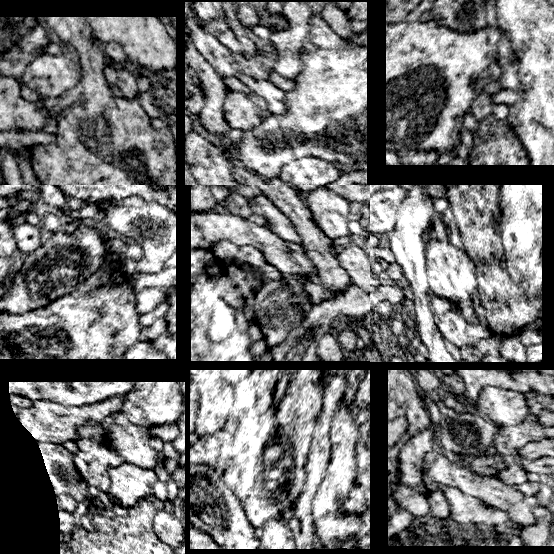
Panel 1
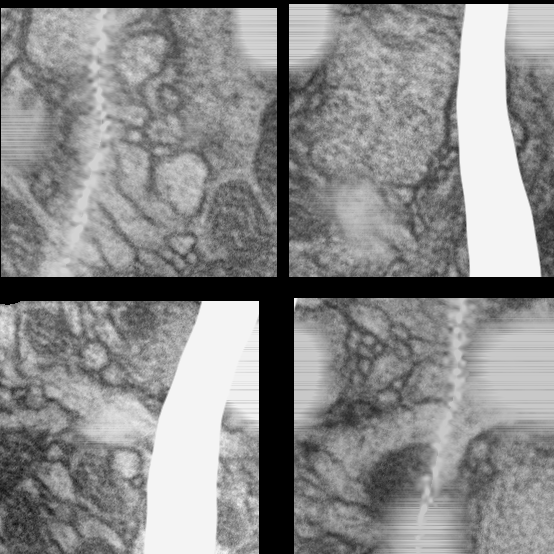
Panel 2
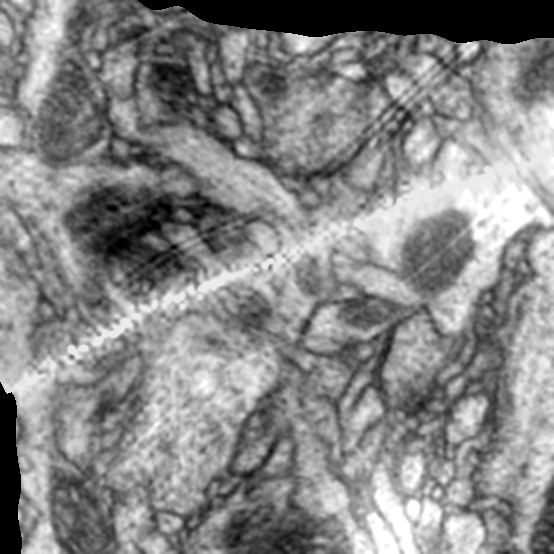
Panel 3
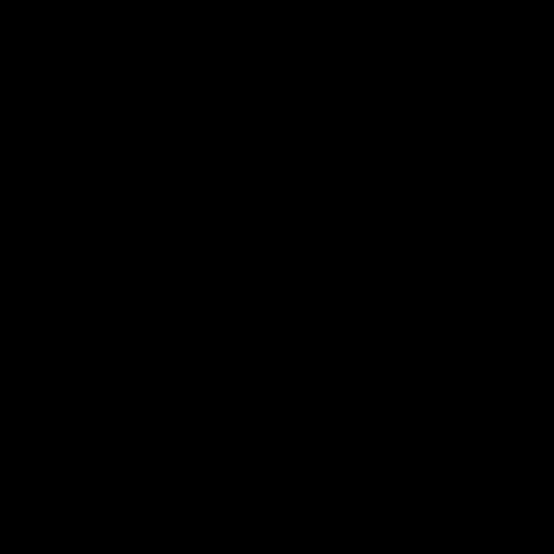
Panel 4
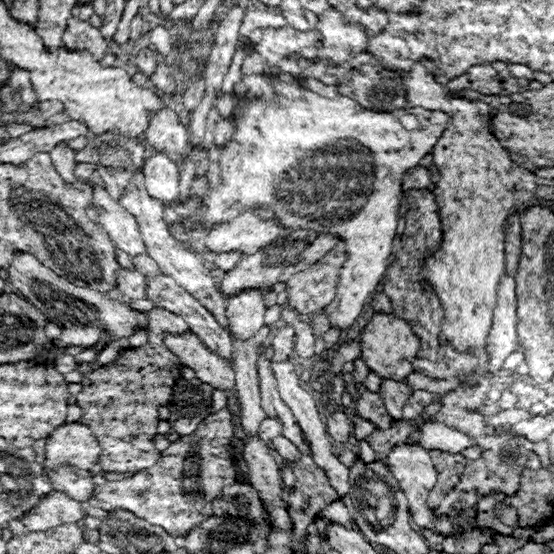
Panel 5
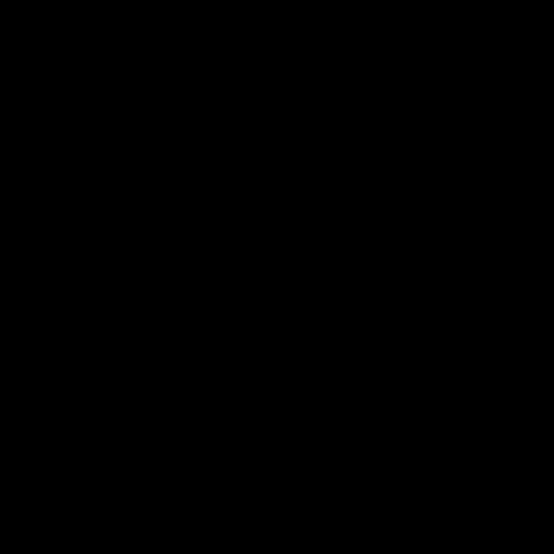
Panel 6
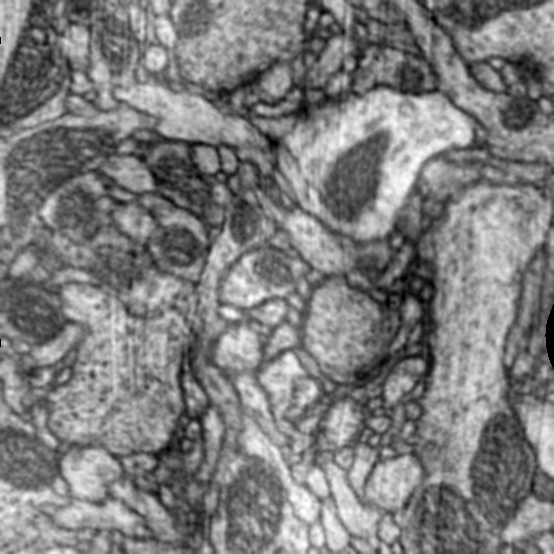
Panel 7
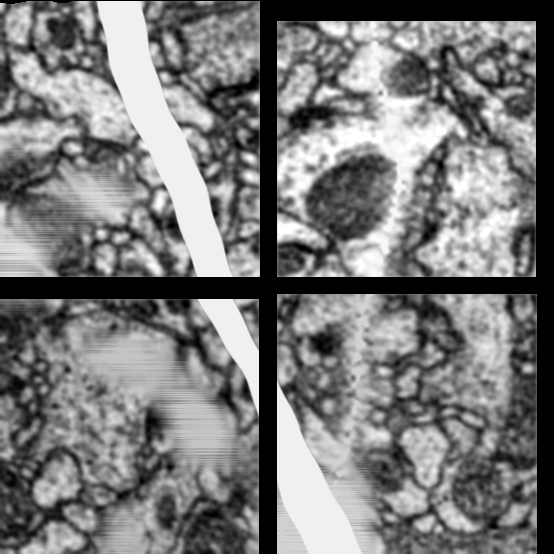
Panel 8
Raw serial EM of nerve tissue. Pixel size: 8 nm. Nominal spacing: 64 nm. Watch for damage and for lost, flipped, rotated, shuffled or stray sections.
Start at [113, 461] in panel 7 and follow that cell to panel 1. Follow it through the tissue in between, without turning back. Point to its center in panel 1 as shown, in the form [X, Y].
[157, 400]

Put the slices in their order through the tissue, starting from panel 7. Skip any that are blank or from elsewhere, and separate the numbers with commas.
7, 2, 3, 8, 5, 1

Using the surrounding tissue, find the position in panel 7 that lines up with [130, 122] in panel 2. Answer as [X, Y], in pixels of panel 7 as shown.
[375, 429]

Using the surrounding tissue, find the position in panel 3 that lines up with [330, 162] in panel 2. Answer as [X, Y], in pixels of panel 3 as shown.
[118, 484]

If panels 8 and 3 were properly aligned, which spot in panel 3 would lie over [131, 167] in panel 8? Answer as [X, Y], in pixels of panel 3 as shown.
[241, 227]

